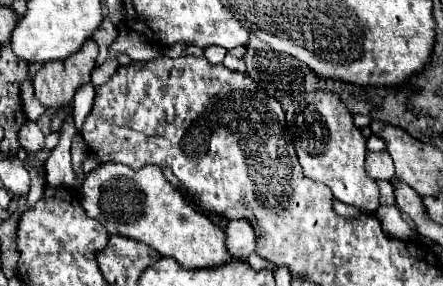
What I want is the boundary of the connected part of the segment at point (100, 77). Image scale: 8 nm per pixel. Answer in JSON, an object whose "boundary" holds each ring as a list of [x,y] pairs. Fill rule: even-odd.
{"boundary":[[[106,59],[102,65],[98,65],[98,67],[92,71],[92,83],[94,83],[94,85],[106,83],[116,69],[118,69],[118,61],[116,61],[116,59]]]}

